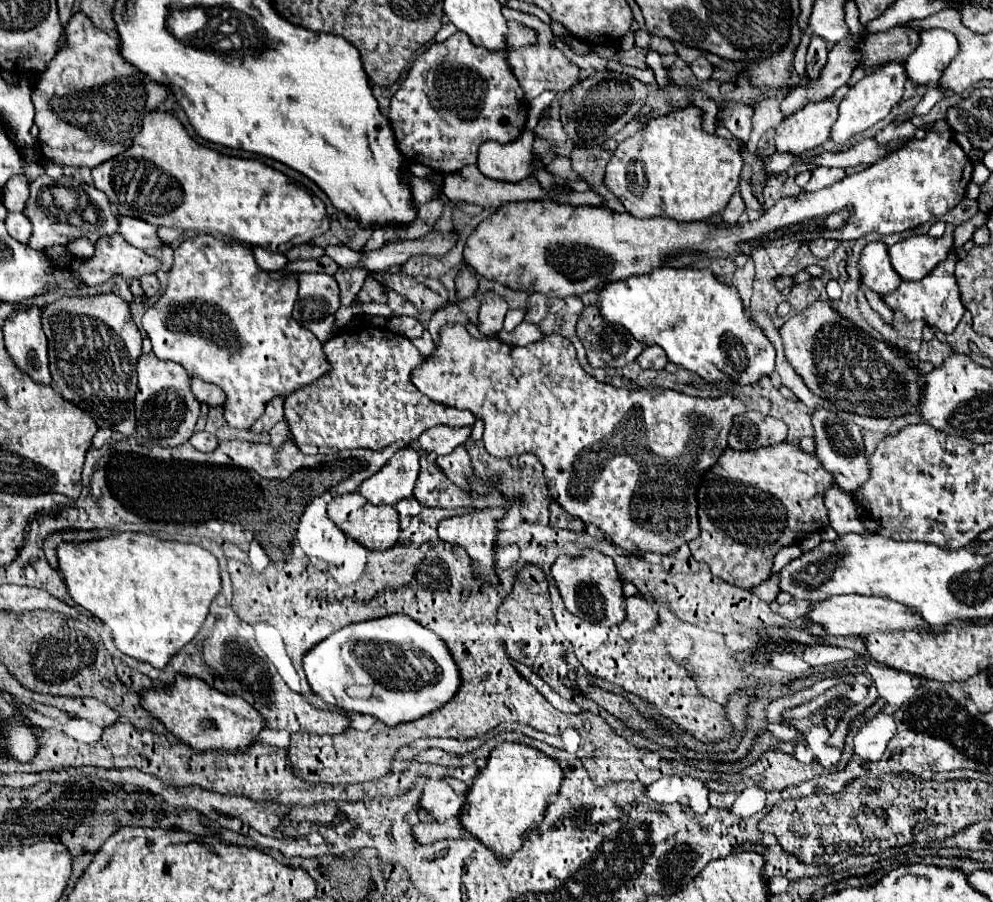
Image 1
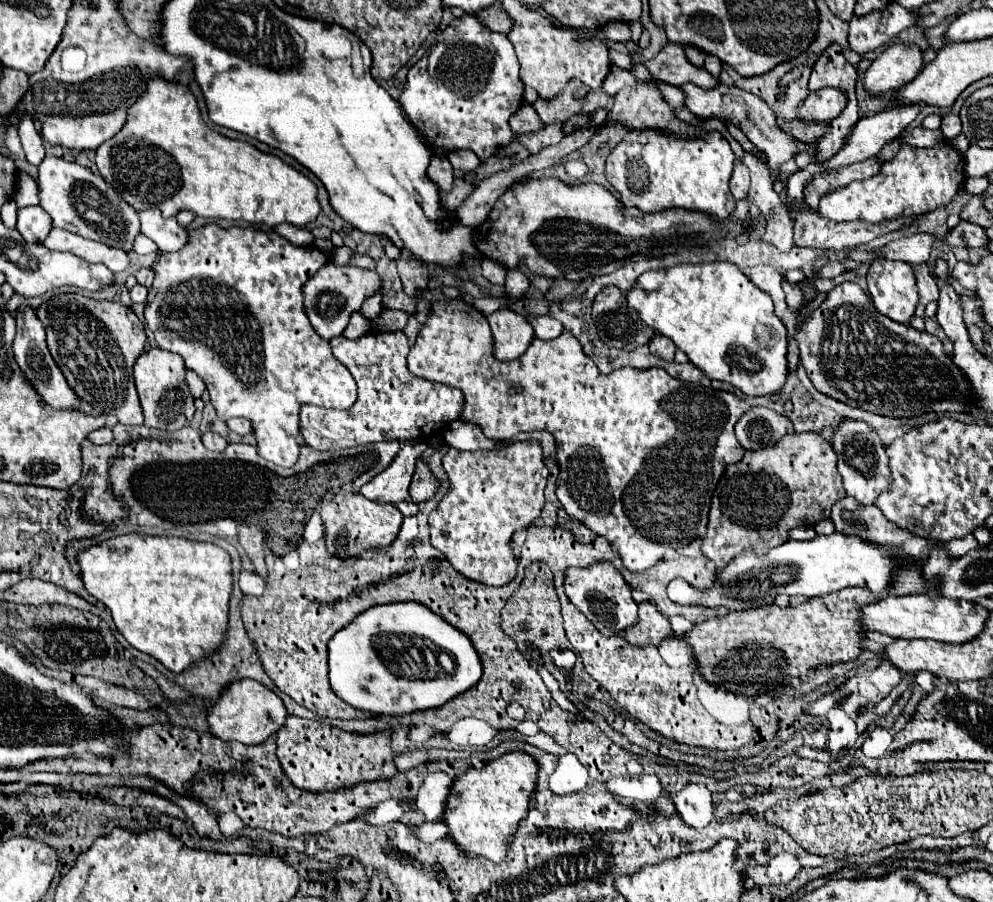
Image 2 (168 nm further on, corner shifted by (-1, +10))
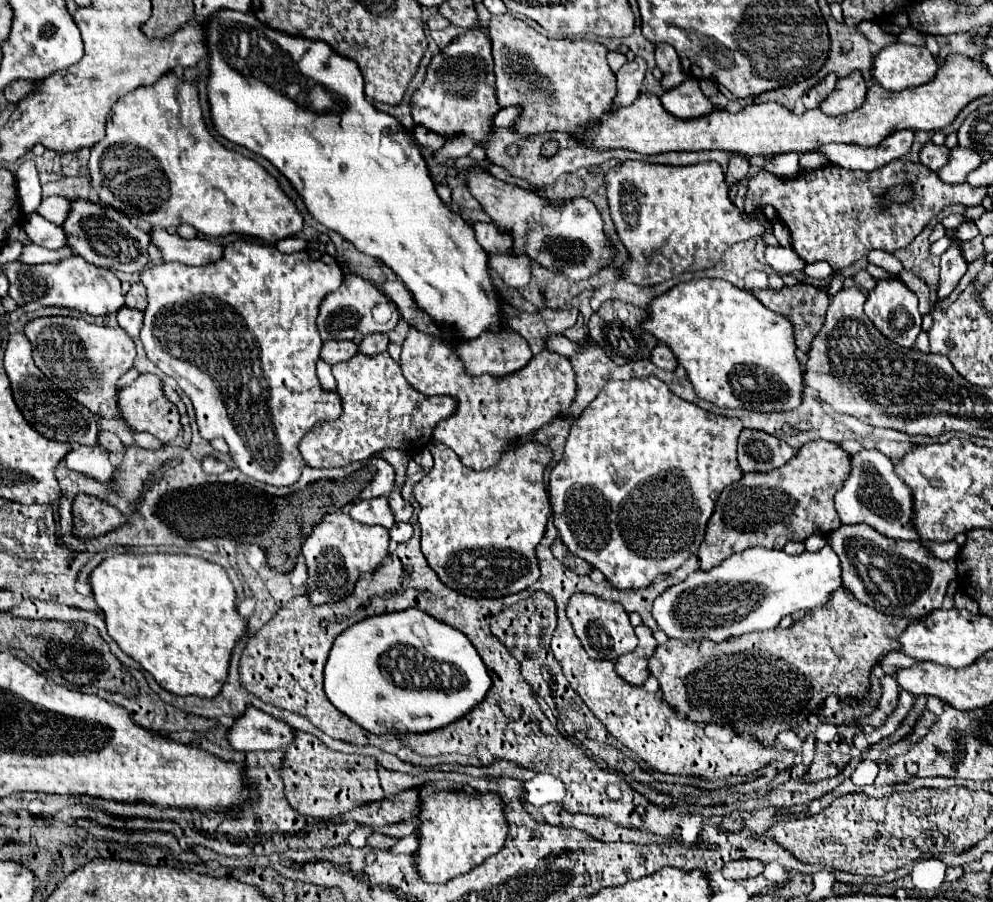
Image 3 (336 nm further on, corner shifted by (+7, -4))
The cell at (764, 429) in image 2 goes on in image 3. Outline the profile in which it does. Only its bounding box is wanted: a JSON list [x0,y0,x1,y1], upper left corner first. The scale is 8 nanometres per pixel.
[738,428,796,472]

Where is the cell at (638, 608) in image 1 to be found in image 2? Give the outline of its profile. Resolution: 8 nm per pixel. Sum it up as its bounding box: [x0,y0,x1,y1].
[624,602,672,646]

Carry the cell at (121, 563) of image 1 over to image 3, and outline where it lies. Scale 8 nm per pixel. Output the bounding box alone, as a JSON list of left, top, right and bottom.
[88,552,244,698]

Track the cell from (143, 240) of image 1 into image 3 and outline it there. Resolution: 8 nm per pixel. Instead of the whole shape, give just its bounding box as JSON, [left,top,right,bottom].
[150,228,222,266]

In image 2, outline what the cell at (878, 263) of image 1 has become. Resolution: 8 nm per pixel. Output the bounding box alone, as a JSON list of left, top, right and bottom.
[868,258,918,324]

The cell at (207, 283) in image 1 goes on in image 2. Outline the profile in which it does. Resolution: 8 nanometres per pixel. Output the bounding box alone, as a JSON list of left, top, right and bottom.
[146,224,356,468]

